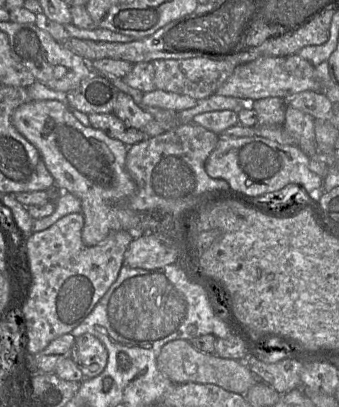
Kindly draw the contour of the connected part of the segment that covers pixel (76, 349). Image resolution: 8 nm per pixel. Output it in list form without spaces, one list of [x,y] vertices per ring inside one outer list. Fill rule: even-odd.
[[[85,333],[75,338],[71,359],[78,365],[85,378],[94,378],[105,369],[108,353],[100,340]]]

